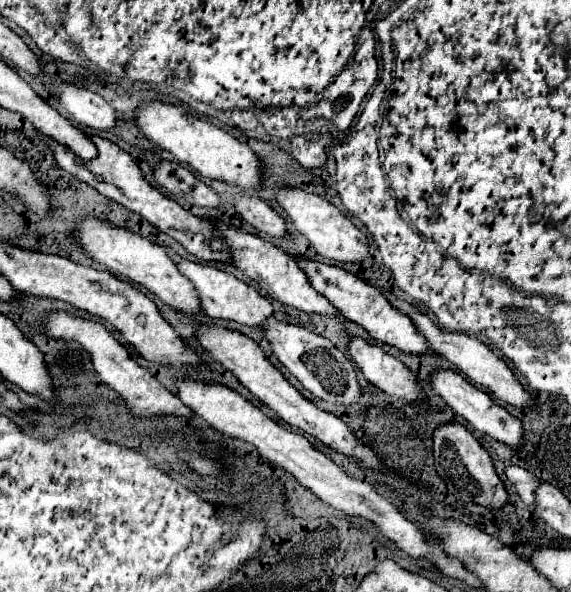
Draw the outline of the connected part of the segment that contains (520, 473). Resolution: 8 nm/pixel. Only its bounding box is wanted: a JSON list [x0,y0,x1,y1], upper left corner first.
[505,465,539,507]

